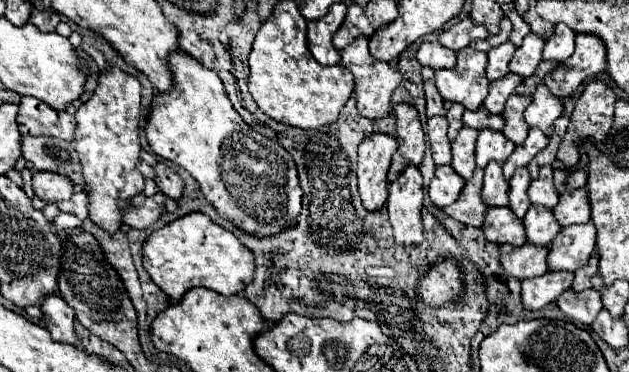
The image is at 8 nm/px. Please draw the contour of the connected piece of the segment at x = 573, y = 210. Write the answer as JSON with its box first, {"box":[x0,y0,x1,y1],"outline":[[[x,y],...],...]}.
{"box":[553,189,591,227],"outline":[[[575,189],[575,191],[563,193],[559,197],[557,207],[553,209],[553,215],[561,227],[591,221],[591,207],[589,207],[589,199],[587,199],[587,189]]]}

